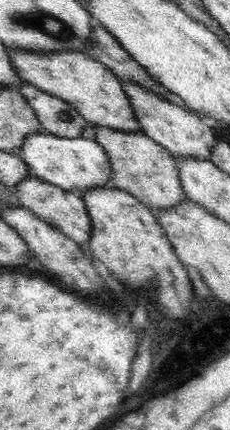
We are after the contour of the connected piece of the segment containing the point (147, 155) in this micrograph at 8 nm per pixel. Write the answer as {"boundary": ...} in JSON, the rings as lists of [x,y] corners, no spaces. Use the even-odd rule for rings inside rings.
{"boundary":[[[94,125],[95,141],[106,151],[111,164],[113,187],[132,193],[150,210],[169,209],[187,198],[179,177],[177,162],[164,146],[152,140],[144,131],[120,131]]]}

